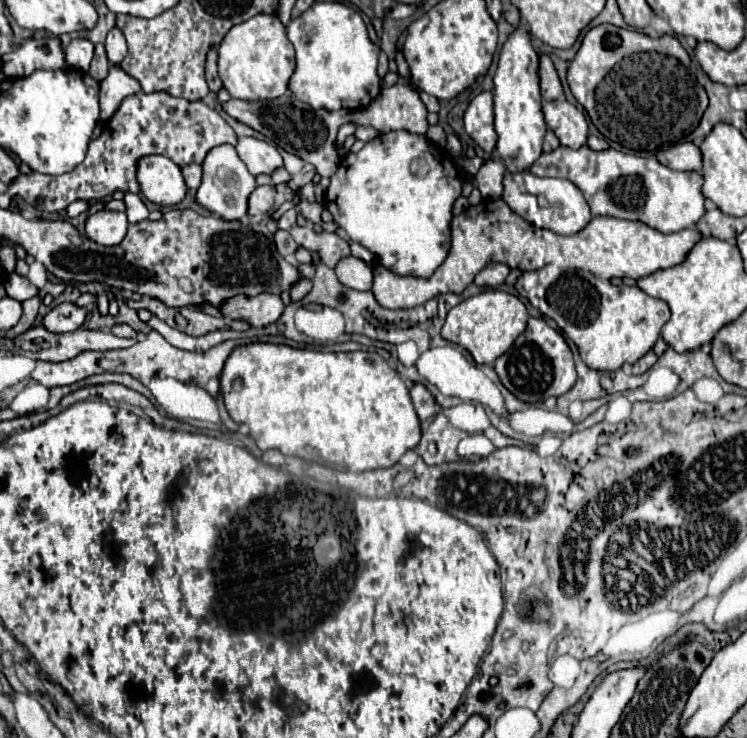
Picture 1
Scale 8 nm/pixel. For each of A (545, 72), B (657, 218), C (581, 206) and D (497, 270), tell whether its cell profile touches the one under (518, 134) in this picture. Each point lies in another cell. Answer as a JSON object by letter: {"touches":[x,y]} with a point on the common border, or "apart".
{"A":{"touches":[539,78]},"B":{"touches":[535,161]},"C":{"touches":[517,170]},"D":"apart"}

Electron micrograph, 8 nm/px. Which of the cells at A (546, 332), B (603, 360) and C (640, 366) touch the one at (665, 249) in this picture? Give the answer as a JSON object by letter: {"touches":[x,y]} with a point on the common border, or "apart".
{"A":"apart","B":{"touches":[568,268]},"C":"apart"}

